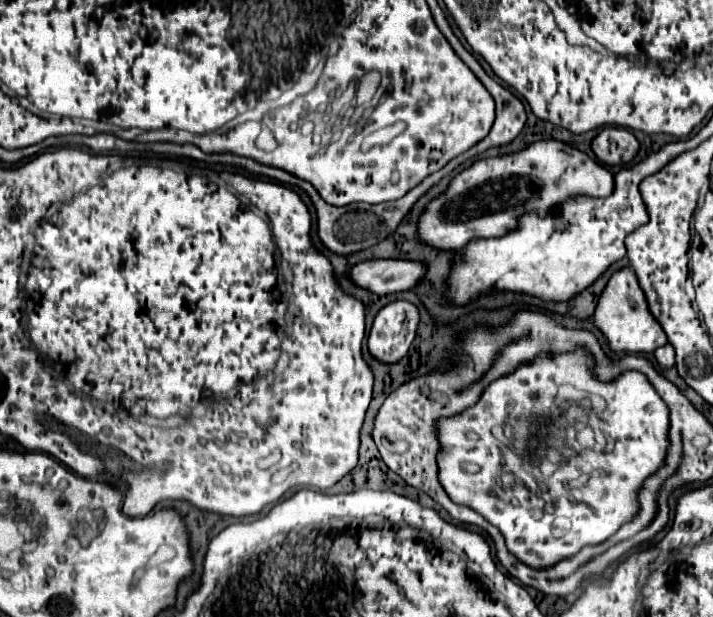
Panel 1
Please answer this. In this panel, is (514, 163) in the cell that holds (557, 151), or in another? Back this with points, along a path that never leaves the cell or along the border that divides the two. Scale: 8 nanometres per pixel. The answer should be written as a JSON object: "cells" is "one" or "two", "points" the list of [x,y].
{"cells":"one","points":[[534,155]]}

